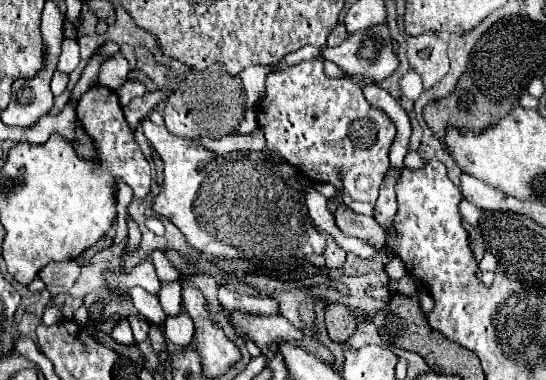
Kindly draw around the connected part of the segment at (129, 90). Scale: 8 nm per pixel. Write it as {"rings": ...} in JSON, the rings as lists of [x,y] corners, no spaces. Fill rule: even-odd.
{"rings":[[[126,81],[122,87],[116,90],[116,93],[119,98],[119,103],[121,105],[121,95],[126,95],[124,97],[124,103],[130,101],[130,97],[140,97],[146,93],[146,87],[142,83],[132,83],[132,81]]]}

